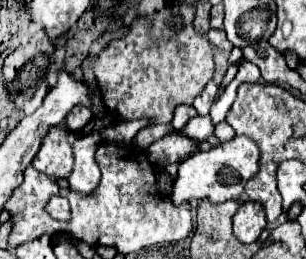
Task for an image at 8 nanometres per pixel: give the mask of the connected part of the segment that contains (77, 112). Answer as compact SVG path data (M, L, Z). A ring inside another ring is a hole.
M74 106L74 110L70 110L70 114L66 116L66 122L68 122L70 130L76 132L76 130L82 130L90 122L90 118L92 118L90 108L86 108L86 106Z

